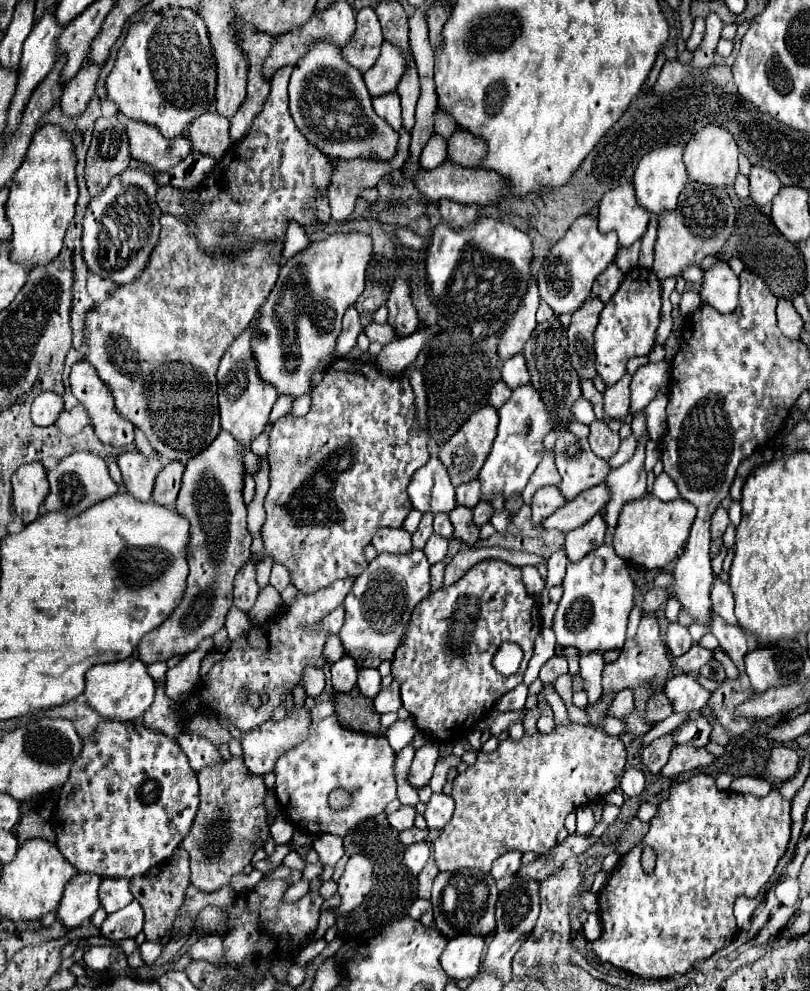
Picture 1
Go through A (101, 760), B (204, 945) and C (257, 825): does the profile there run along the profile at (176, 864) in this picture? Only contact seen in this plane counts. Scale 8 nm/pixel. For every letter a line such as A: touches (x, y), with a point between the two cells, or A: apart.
A: touches (156, 864)
B: apart
C: touches (188, 862)

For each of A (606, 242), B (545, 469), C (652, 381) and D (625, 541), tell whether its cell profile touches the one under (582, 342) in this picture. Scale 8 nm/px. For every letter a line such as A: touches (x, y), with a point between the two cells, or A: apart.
A: touches (580, 306)
B: apart
C: apart
D: apart

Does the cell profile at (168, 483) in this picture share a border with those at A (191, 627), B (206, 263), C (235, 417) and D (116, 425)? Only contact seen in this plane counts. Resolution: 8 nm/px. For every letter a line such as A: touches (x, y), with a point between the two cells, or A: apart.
A: touches (180, 485)
B: touches (175, 460)
C: apart
D: apart

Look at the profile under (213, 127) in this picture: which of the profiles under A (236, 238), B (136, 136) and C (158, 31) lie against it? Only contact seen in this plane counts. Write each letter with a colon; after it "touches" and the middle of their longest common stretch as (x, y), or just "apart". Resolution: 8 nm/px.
A: touches (225, 152)
B: touches (190, 141)
C: touches (194, 120)

